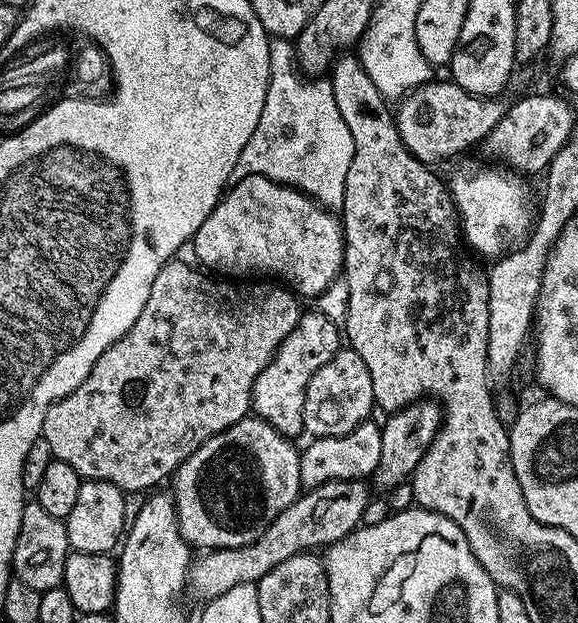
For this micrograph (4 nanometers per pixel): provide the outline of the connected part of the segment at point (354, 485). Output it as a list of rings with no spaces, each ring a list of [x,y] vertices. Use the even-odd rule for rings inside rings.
[[[340,480],[325,482],[299,493],[298,499],[284,508],[284,512],[272,520],[270,527],[256,541],[246,546],[211,550],[203,553],[203,558],[195,557],[188,575],[189,593],[202,598],[203,603],[211,602],[224,596],[228,588],[236,588],[236,584],[258,583],[265,574],[272,572],[272,568],[276,568],[276,564],[288,560],[288,556],[314,552],[337,544],[341,538],[351,537],[365,519],[362,517],[366,514],[366,486],[362,480]]]

